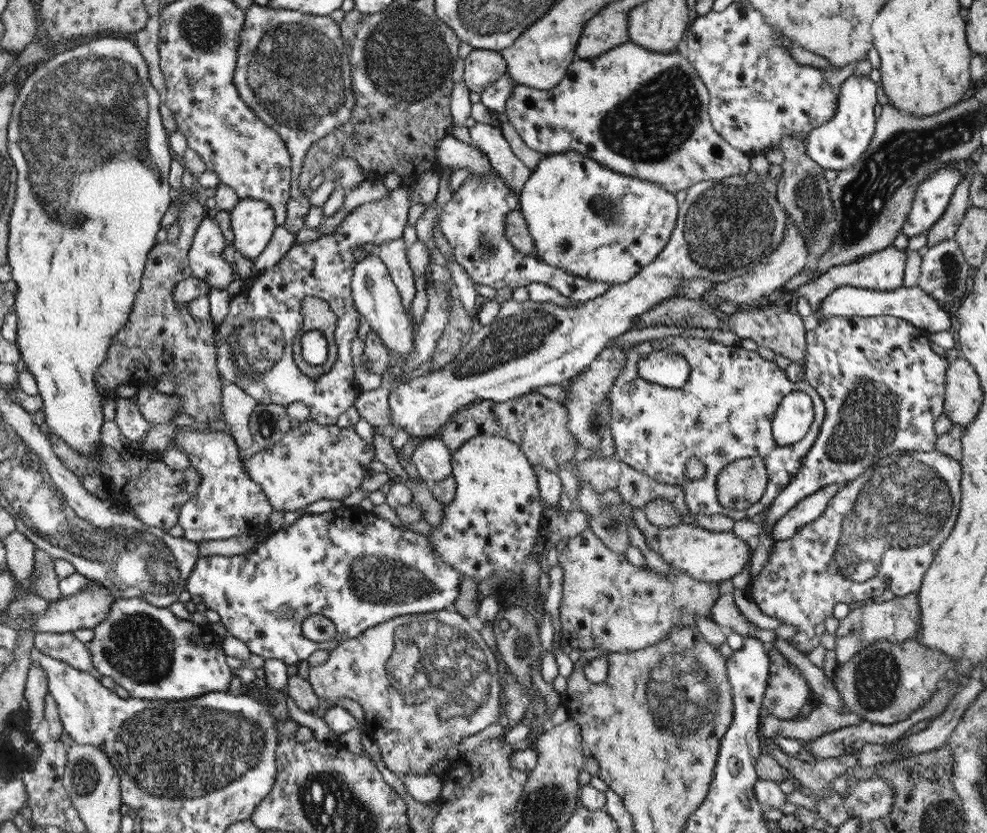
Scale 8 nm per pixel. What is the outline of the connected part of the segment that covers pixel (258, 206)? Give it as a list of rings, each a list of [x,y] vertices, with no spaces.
[[[239,199],[229,213],[237,252],[255,259],[264,251],[278,225],[275,210],[263,200]]]

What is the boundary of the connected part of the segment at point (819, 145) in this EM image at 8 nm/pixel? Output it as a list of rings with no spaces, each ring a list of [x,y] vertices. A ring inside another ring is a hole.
[[[852,74],[842,84],[838,95],[836,113],[825,124],[808,133],[806,153],[823,169],[844,170],[856,161],[868,148],[875,133],[874,106],[878,103],[876,82],[870,76]]]

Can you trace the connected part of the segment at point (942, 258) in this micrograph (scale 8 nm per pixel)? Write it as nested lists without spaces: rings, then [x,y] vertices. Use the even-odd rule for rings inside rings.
[[[955,237],[944,239],[932,247],[924,248],[917,286],[926,294],[932,295],[940,303],[942,309],[953,312],[956,306],[968,295],[966,280],[968,280],[970,270],[971,266],[966,262]]]

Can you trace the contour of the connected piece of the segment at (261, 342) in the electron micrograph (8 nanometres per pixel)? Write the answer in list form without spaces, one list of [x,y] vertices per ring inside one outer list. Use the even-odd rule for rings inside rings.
[[[402,181],[398,188],[389,191],[388,197],[382,197],[381,202],[372,201],[354,208],[331,234],[323,235],[310,243],[295,242],[276,266],[266,269],[264,273],[254,277],[249,284],[244,284],[242,290],[230,299],[230,309],[224,321],[216,327],[214,335],[217,370],[222,380],[235,384],[261,404],[276,404],[287,408],[294,402],[302,402],[310,409],[310,420],[318,424],[336,425],[338,416],[348,411],[355,404],[358,396],[354,362],[350,354],[350,342],[356,336],[358,316],[361,315],[354,310],[355,302],[352,302],[351,293],[351,279],[354,278],[357,262],[354,256],[355,248],[367,242],[378,246],[402,238],[408,222],[408,210],[410,210],[410,204],[406,203],[410,185],[411,183]],[[305,296],[317,296],[326,300],[330,309],[336,314],[338,322],[335,331],[338,360],[327,374],[314,381],[305,379],[303,371],[294,361],[293,340],[303,326],[300,306]]]

